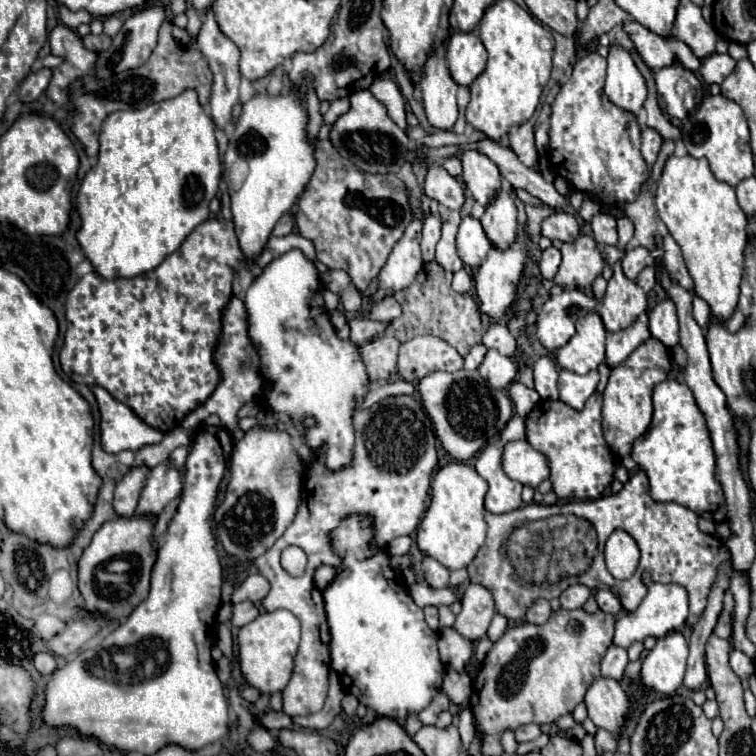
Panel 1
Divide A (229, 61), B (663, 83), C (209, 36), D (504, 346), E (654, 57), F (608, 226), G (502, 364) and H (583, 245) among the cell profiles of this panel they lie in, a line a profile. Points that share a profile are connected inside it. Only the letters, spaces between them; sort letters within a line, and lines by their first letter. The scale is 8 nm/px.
A C
B
D
E
F
G
H

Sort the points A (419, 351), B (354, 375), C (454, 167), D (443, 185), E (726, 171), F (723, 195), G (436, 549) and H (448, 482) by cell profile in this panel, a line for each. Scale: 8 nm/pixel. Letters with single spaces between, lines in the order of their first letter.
A
B
C
D
E
F
G H

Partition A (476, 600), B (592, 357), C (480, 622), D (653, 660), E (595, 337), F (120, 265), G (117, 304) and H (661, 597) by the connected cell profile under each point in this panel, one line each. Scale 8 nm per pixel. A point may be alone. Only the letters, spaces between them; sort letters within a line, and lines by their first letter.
A C
B E
D
F
G
H

